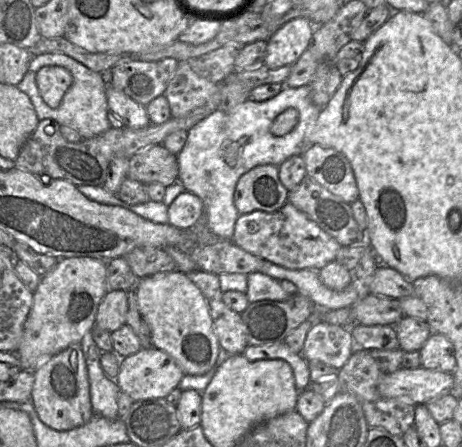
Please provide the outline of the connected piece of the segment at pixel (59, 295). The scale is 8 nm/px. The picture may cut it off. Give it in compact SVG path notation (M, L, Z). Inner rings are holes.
M63 258L58 260L52 271L41 277L40 283L33 293L33 304L24 325L21 344L16 353L23 370L35 371L53 355L71 344L81 343L85 333L93 329L99 304L107 293L106 268L107 261L97 258Z

